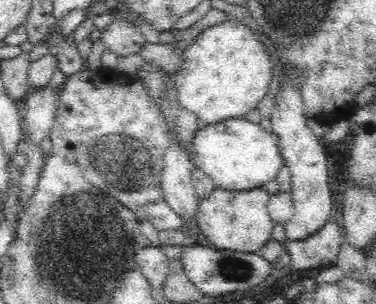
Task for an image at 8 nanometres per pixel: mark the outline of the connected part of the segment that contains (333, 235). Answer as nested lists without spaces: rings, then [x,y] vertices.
[[[332,219],[303,240],[286,238],[281,244],[291,257],[290,268],[307,270],[329,266],[336,262],[341,246],[341,235],[339,227]]]

